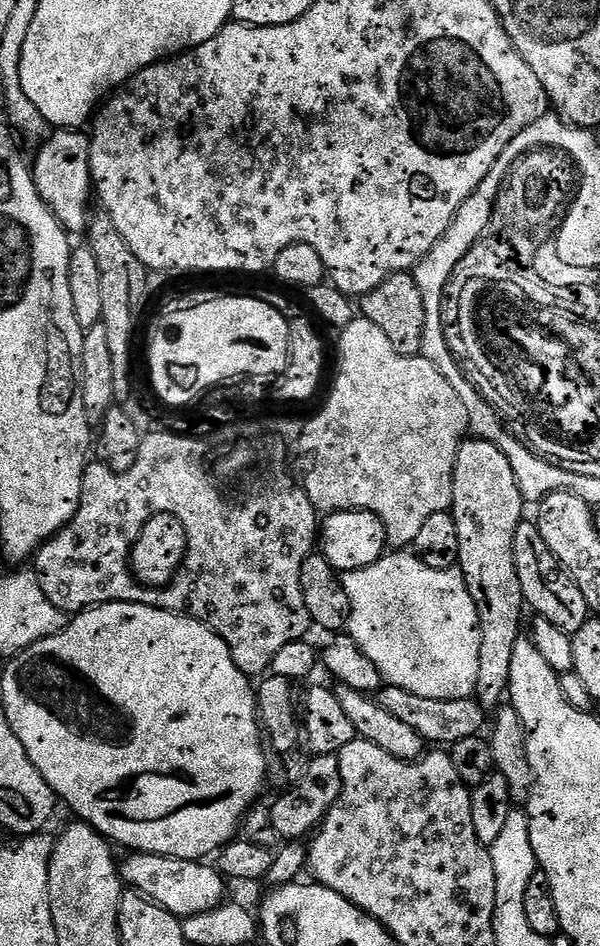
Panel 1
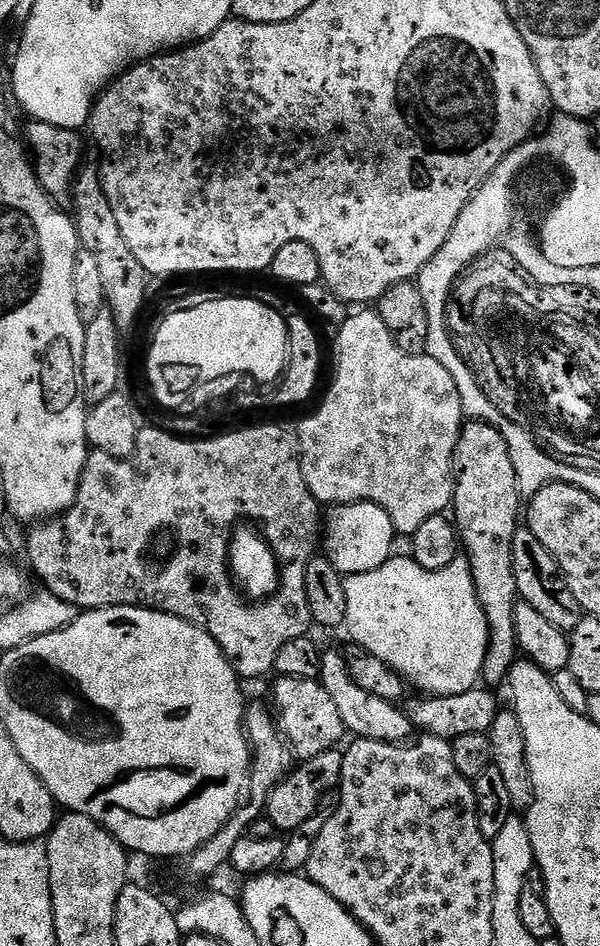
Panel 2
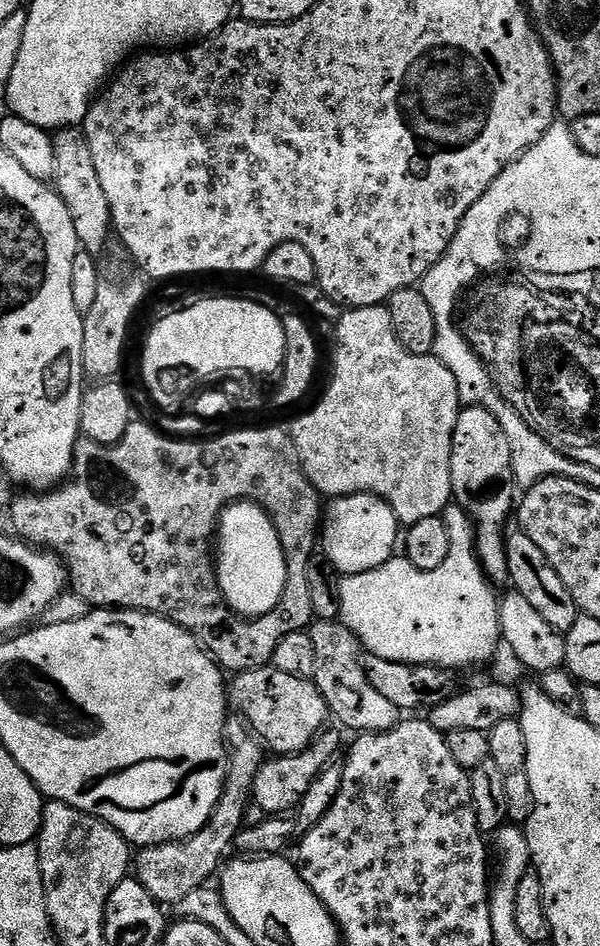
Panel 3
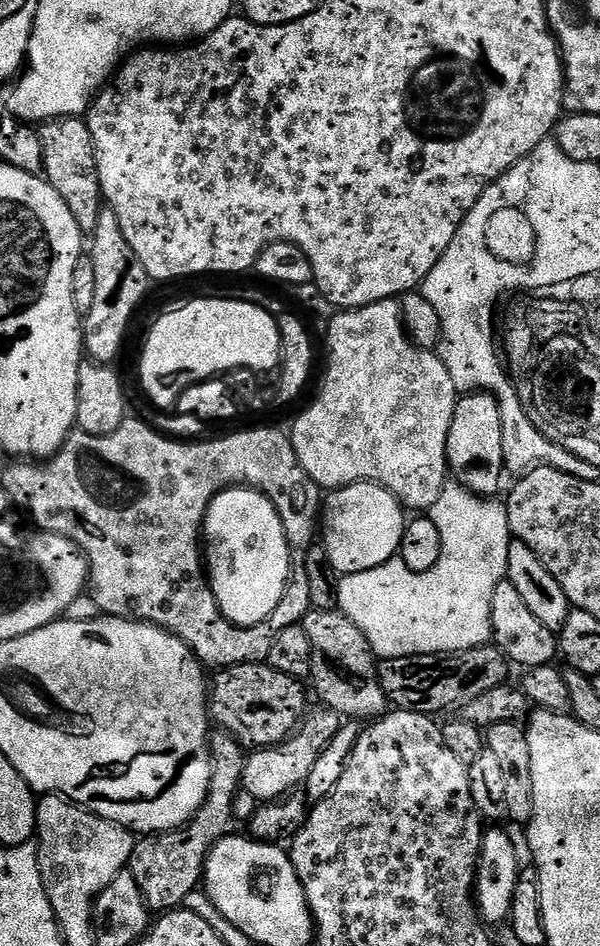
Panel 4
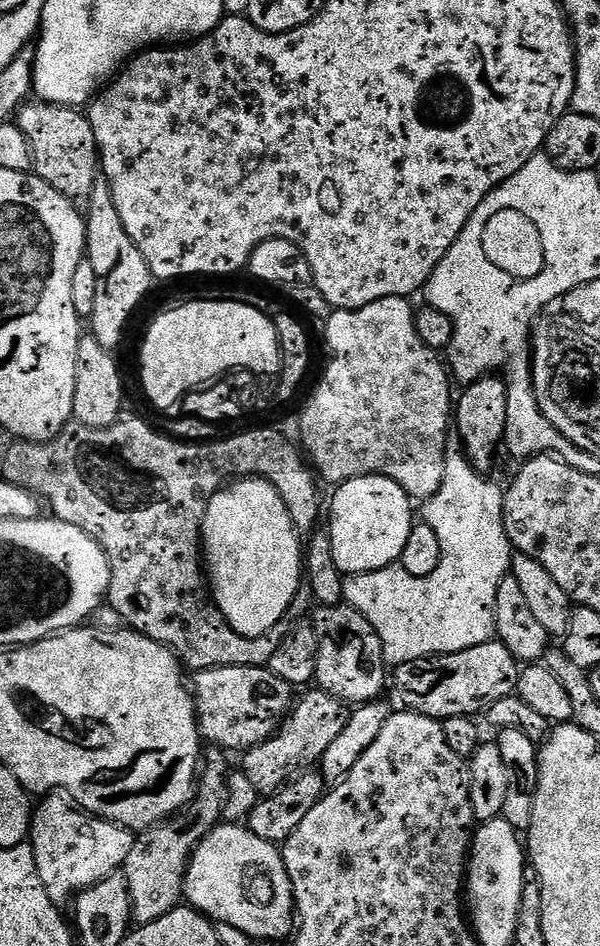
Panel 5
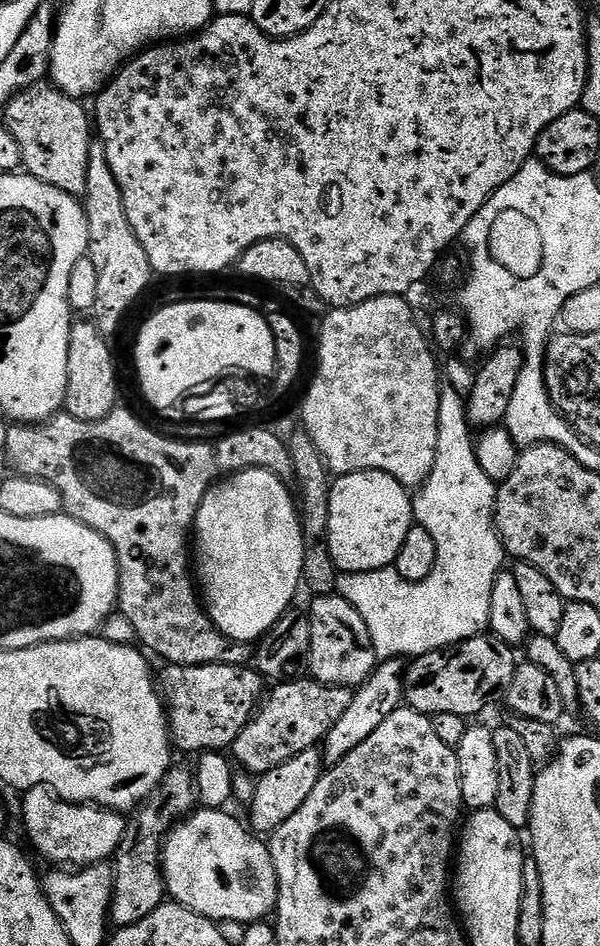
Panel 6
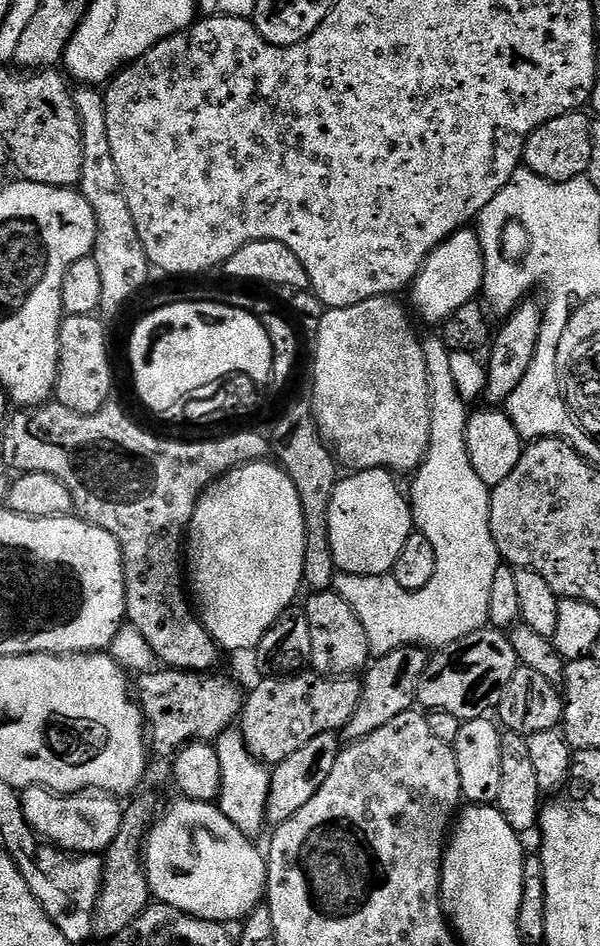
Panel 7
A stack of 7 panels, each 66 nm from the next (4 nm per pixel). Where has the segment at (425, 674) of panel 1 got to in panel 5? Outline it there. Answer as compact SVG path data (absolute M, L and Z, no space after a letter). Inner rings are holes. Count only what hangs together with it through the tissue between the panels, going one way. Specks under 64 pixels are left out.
M449 437L444 451L442 486L438 493L423 501L423 523L431 526L438 534L442 546L442 562L438 570L426 578L414 578L406 574L399 563L382 570L363 572L348 576L344 582L344 600L356 608L374 626L382 642L382 654L389 665L405 664L421 660L427 656L445 656L458 650L470 650L479 644L493 639L496 635L494 622L494 601L498 599L498 586L502 578L509 575L514 549L506 534L504 522L504 491L485 475L482 475L469 462L459 437Z

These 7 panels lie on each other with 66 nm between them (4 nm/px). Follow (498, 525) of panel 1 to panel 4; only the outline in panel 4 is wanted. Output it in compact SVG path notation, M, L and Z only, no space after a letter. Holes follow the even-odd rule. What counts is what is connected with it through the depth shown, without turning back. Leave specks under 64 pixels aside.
M469 392L456 401L454 422L446 438L448 467L455 479L476 496L496 498L501 494L500 483L506 477L502 446L502 414L491 392Z

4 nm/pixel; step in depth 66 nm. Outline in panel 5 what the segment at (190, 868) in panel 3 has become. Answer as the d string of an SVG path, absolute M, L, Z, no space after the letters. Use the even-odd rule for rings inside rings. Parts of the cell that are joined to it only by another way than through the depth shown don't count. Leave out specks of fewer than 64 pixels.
M220 750L213 753L212 761L208 765L203 765L202 779L198 784L200 817L197 818L196 825L185 832L141 831L132 841L130 854L126 854L122 871L132 899L132 919L137 925L154 922L181 903L184 894L184 875L188 872L188 861L192 859L192 851L196 849L204 833L221 819L220 791L223 793L226 788L225 753Z

